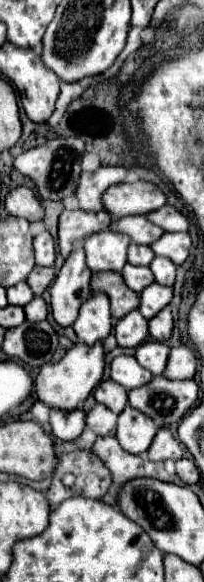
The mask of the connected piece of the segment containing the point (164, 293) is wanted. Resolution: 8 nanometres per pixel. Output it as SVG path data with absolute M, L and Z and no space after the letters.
M158 283L148 285L144 291L140 291L140 307L144 319L152 319L160 309L164 309L172 299L172 287L162 287Z

